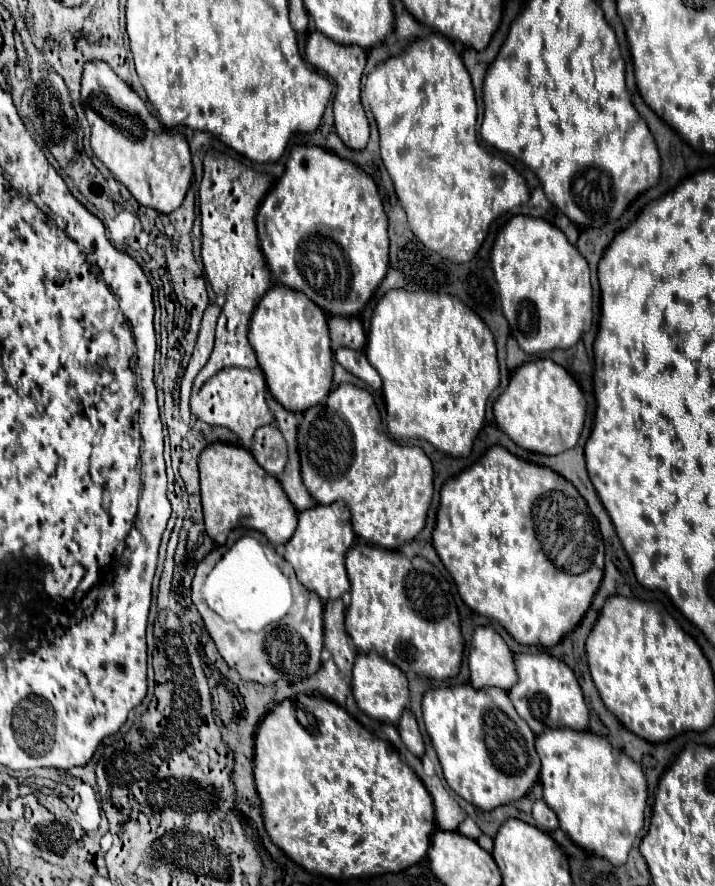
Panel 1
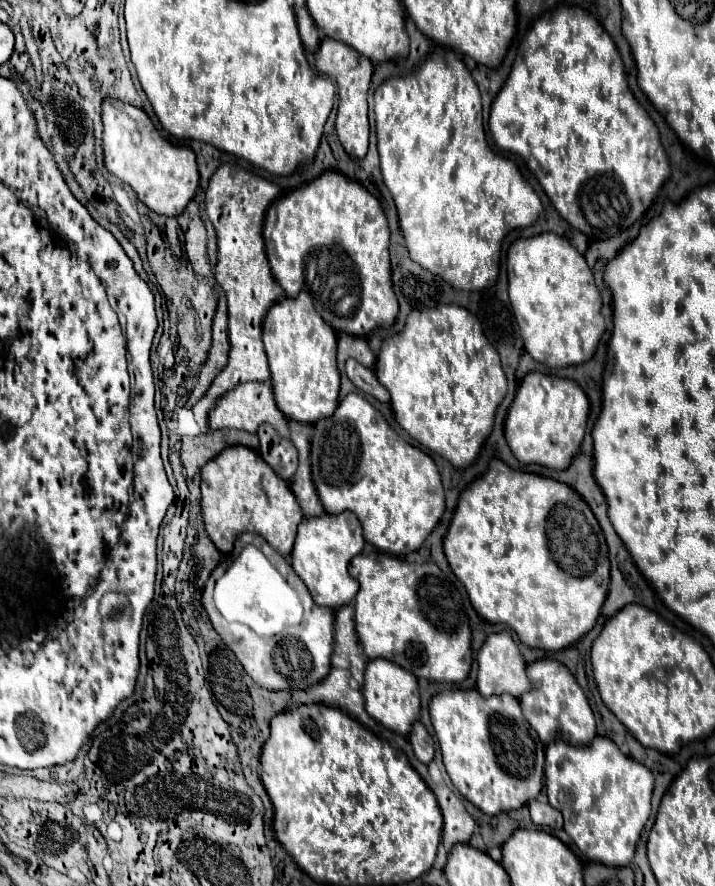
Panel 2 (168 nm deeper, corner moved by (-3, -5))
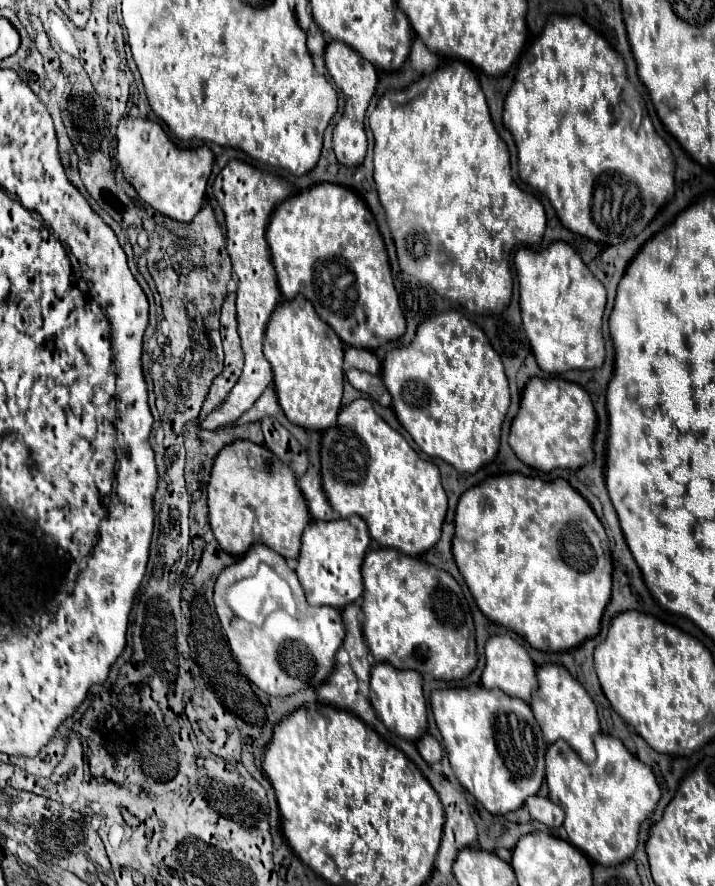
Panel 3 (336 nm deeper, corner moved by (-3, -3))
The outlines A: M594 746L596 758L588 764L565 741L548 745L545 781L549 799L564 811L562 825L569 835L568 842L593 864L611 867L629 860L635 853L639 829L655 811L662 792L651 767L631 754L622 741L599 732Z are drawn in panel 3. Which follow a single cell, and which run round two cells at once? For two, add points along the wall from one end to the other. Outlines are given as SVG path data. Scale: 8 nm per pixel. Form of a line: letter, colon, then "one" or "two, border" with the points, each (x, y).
A: one

